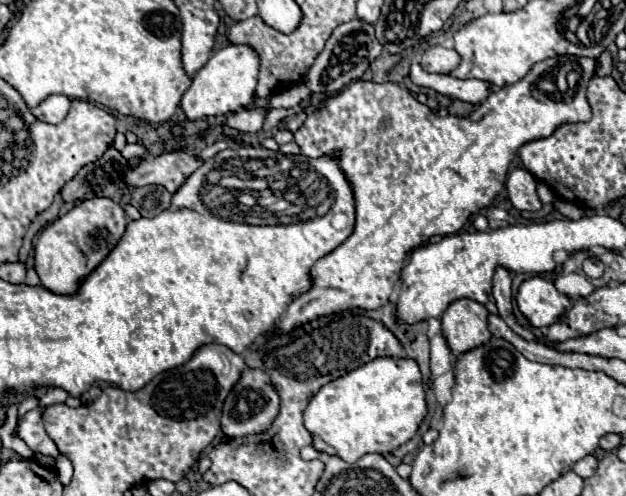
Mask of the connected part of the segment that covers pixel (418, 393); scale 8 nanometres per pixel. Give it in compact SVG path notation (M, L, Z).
M382 356L322 386L312 396L308 408L304 410L304 426L312 432L316 450L326 454L336 454L346 462L356 462L356 458L362 458L368 452L386 454L408 442L418 432L426 414L428 414L426 392L416 360Z

